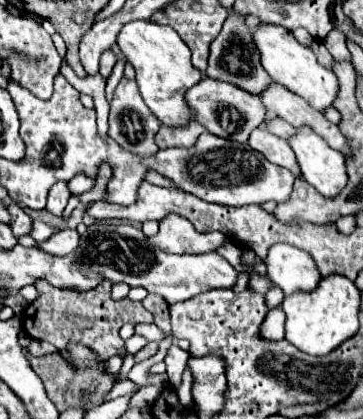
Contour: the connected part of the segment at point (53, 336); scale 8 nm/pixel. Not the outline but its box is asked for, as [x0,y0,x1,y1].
[23,280,153,364]

